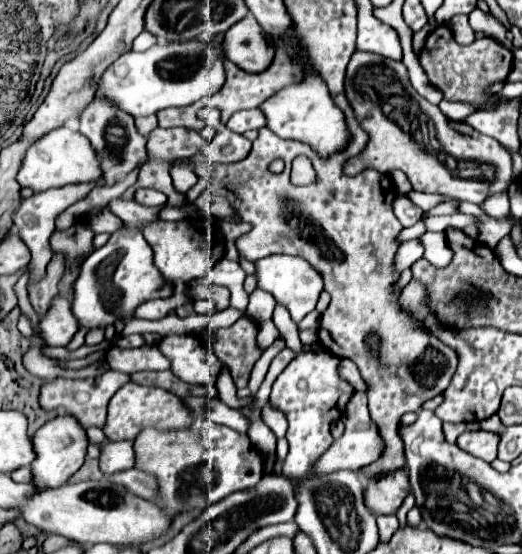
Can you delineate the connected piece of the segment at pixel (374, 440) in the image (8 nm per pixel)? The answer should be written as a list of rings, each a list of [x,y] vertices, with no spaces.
[[[355,392],[355,396],[351,398],[351,404],[347,404],[347,412],[345,412],[345,418],[343,418],[343,424],[345,424],[343,436],[337,438],[329,446],[329,450],[313,464],[311,474],[327,476],[327,474],[333,474],[337,470],[359,472],[361,468],[365,468],[365,466],[369,466],[369,464],[373,464],[375,460],[381,458],[385,442],[379,436],[379,430],[377,430],[375,422],[371,418],[361,418],[361,416],[367,416],[367,396],[361,394],[361,392]]]

